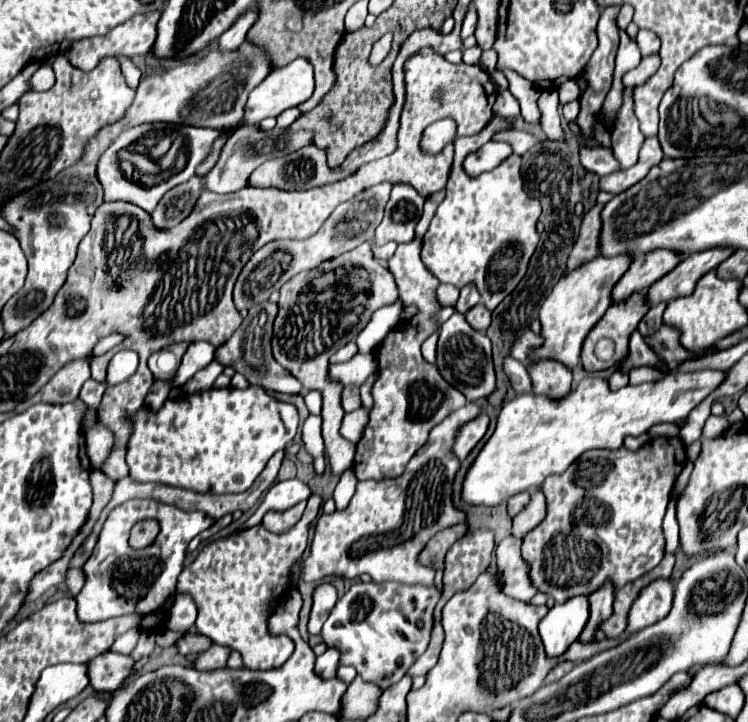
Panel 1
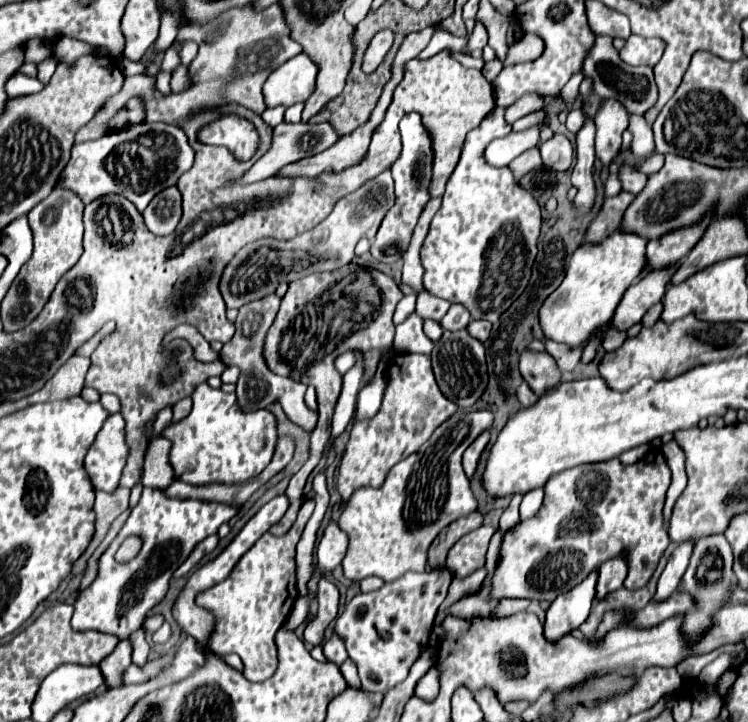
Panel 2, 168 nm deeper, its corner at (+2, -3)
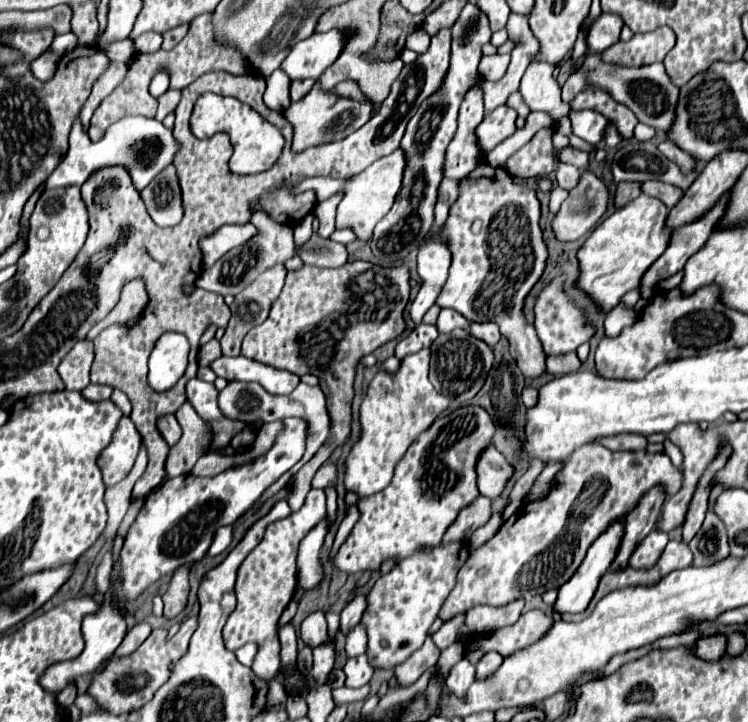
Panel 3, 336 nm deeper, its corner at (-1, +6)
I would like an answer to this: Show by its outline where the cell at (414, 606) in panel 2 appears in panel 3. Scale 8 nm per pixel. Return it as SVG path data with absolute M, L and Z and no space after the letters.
M467 542L441 544L435 548L435 552L423 550L415 556L403 558L389 574L383 574L373 584L367 594L369 608L365 610L361 622L367 626L369 634L367 656L377 670L395 668L425 642L427 630L435 622L437 612L441 610L449 592L455 588L457 572L467 558Z

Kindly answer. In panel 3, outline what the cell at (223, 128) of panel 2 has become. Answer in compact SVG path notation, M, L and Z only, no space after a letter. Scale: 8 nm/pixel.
M211 92L203 94L197 100L193 116L191 116L191 130L197 138L209 138L217 132L229 134L231 144L235 148L229 166L231 166L231 172L235 174L257 174L257 172L269 170L277 162L285 146L285 138L281 136L281 132L273 124L263 120L251 106L239 102L237 98L217 96Z

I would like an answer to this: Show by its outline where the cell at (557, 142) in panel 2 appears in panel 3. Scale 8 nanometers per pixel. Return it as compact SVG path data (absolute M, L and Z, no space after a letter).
M565 148L557 154L557 160L559 162L565 162L565 164L573 164L577 168L587 168L589 166L589 154L587 152L581 152L581 150L575 150L575 148Z

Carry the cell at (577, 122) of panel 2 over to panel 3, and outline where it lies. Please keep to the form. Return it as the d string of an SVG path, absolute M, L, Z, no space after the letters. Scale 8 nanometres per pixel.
M571 110L569 120L573 134L589 144L599 144L609 126L609 120L595 110Z

